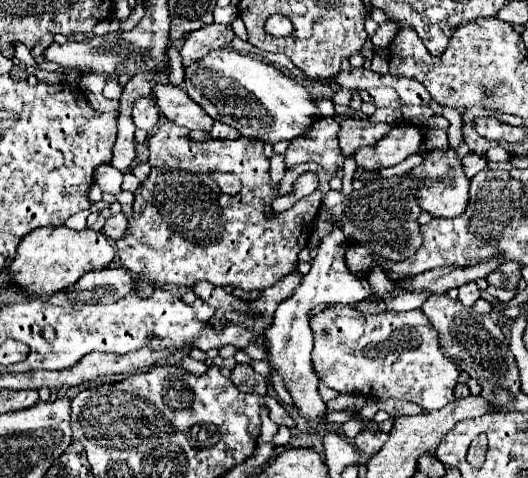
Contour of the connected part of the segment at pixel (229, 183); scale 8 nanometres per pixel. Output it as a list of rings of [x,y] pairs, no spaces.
[[[215,172],[213,178],[215,178],[215,184],[219,186],[219,190],[223,190],[225,194],[237,194],[241,190],[241,182],[239,182],[237,176]]]

